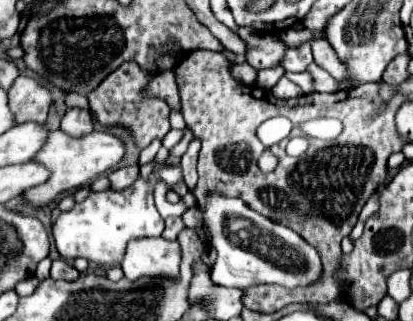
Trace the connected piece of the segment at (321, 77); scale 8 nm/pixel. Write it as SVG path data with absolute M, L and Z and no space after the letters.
M311 64L307 72L311 72L315 78L315 92L337 92L339 90L339 82L333 76L329 76L325 70L321 70L317 64Z

